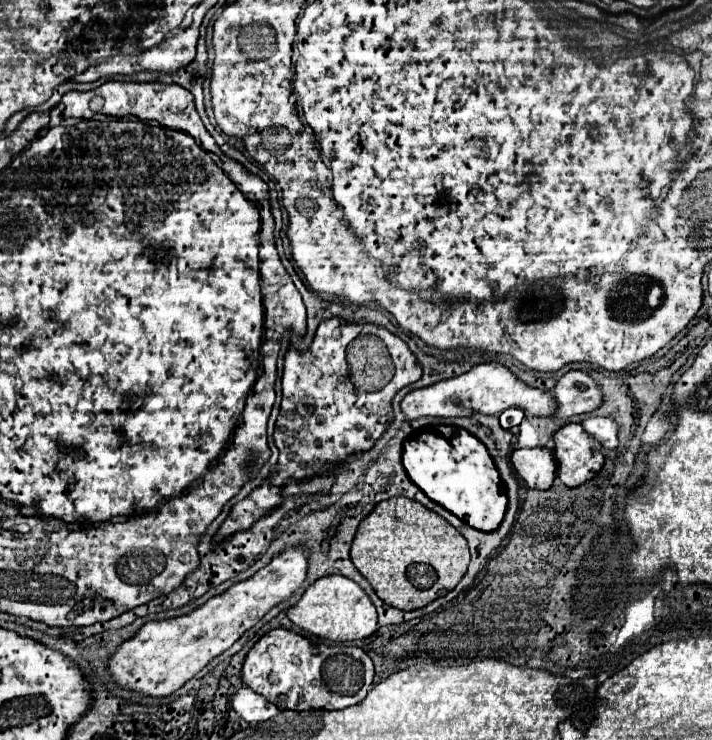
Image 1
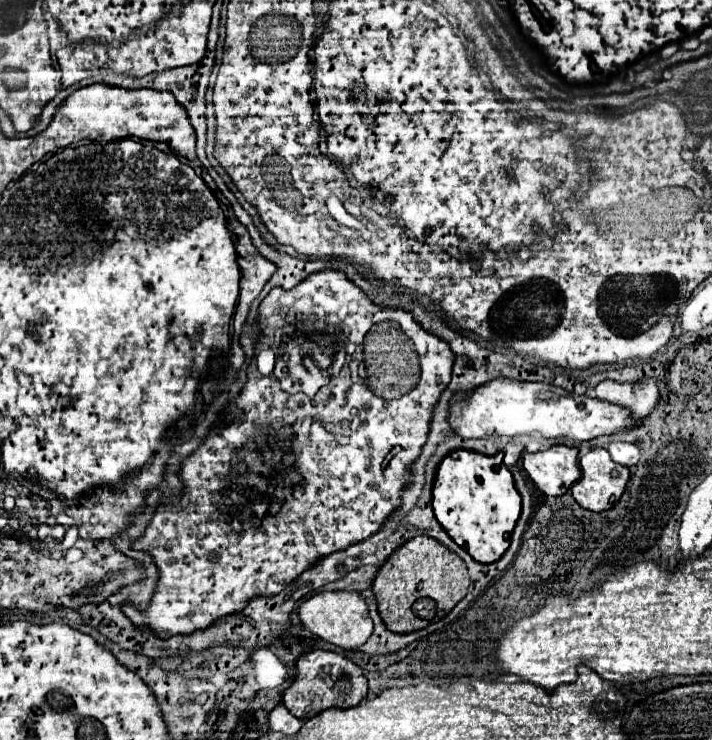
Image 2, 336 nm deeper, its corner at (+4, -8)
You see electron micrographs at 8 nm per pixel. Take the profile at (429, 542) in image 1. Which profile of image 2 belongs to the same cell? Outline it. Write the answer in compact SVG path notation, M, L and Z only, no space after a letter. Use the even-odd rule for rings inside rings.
M414 536L398 546L372 580L372 594L388 630L408 634L444 618L468 592L464 560L430 536Z

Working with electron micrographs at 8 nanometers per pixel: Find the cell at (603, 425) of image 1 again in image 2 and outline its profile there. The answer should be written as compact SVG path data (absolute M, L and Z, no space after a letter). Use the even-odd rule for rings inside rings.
M610 442L608 452L622 466L634 466L640 458L640 450L628 442Z

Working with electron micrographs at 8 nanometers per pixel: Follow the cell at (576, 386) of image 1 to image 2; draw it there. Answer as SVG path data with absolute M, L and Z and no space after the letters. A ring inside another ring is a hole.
M652 378L642 382L630 382L630 384L604 380L594 388L594 398L626 408L630 416L638 420L650 414L650 410L658 402L658 386L656 380Z

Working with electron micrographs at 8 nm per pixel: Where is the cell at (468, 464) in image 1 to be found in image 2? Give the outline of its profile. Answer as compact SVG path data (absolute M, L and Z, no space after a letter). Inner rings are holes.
M452 450L436 468L432 484L432 508L452 540L486 564L498 560L510 546L514 524L520 516L522 500L502 456L486 456L472 450Z

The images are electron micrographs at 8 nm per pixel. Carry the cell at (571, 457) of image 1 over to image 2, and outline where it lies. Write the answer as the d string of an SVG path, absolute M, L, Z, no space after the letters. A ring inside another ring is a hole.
M592 448L584 454L580 458L580 468L582 476L570 488L574 500L592 512L612 508L624 492L630 476L628 468L616 464L604 448ZM612 470L618 470L618 476L612 476Z

